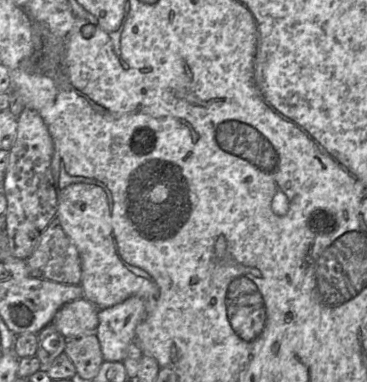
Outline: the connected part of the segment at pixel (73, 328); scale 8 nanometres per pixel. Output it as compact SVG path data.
M82 297L63 305L51 323L65 338L96 333L98 311L97 306Z

